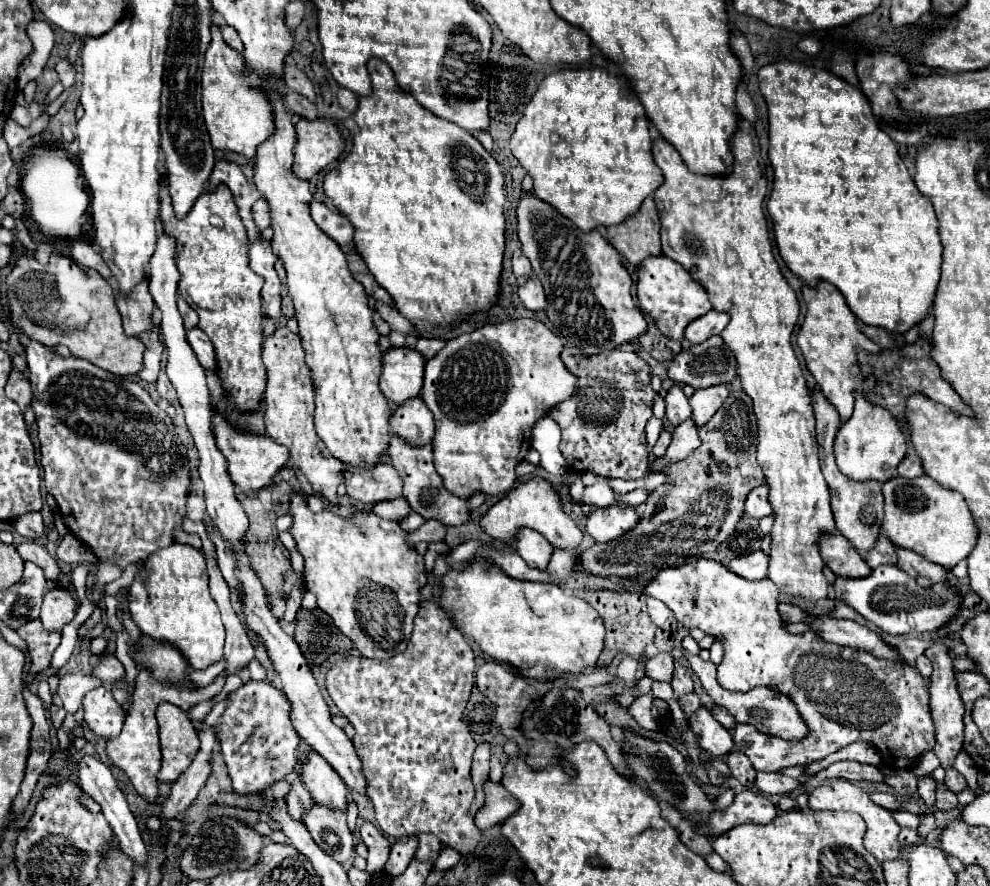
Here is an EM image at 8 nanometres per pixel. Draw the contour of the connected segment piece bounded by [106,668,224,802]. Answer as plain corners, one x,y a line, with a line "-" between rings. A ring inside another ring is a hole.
142,668
136,676
136,688
134,688
134,694
132,694
132,706
126,714
126,722
124,722
124,728
120,732
120,736
108,740
106,744
106,752
112,760
114,766
122,768
132,786
136,788
136,792
148,800
148,802
154,802
156,796
158,796
158,780
156,780
156,774
161,767
161,749
159,741
159,730
156,721
155,713
156,706
160,702
170,702
178,708
186,708
186,712
190,712
192,706
204,702
204,700
210,700
214,698
224,686
224,678
218,676
210,686
204,686
204,688
190,688
190,686
184,686
184,684
172,684
172,682
160,682
156,678
152,678
150,670
148,668

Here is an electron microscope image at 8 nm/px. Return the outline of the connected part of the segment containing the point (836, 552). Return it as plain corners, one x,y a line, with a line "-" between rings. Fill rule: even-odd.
840,534
824,536
820,542
820,554
824,564
840,578
866,578
872,572
858,550

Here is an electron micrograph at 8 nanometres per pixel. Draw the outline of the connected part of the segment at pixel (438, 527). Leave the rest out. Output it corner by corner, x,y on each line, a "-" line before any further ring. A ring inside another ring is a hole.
426,520
418,530
414,532
408,532
406,540
410,544
418,544
418,542
442,542
446,536
446,526
444,524
438,524
434,520

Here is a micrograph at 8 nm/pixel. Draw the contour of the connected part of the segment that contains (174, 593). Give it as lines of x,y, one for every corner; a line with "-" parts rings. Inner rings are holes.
172,544
152,554
130,586
130,614
142,634
174,646
194,670
222,660
224,624
208,590
204,554
188,544

